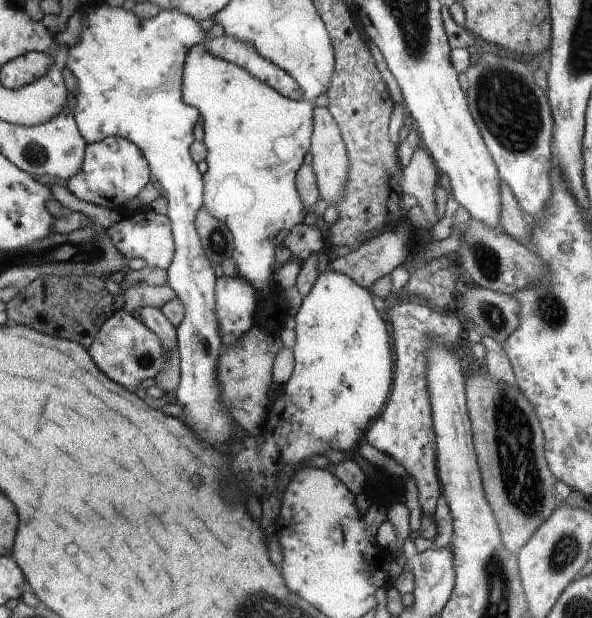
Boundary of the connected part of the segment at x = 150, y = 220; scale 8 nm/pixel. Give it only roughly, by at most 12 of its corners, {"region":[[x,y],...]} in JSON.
{"region":[[150,207],[108,228],[125,259],[166,270],[175,243],[169,216]]}

